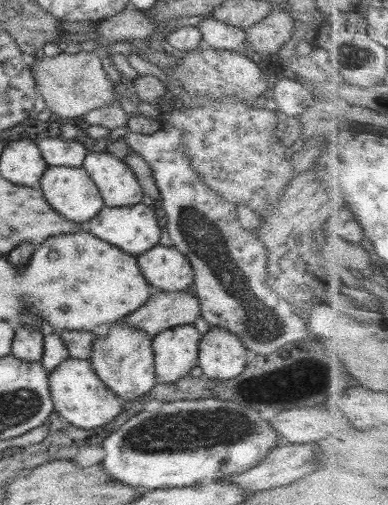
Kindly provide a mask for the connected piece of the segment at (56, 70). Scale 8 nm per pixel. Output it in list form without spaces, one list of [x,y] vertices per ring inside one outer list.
[[[62,52],[53,57],[46,57],[41,53],[34,55],[33,67],[30,71],[35,79],[35,86],[39,95],[43,96],[45,105],[49,111],[62,118],[84,116],[95,108],[120,104],[113,86],[115,83],[109,81],[107,73],[103,71],[103,59],[101,52],[78,52],[76,54],[66,54]]]

